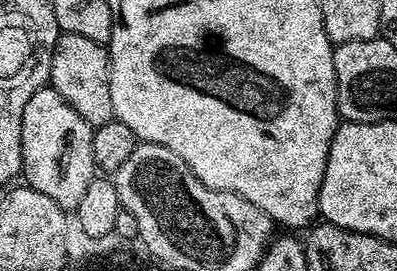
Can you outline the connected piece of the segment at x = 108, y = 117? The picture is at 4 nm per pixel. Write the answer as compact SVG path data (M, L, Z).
M62 33L52 55L48 85L90 126L97 127L115 120L110 90L110 54L107 46L92 43L92 39L84 39L84 35Z

